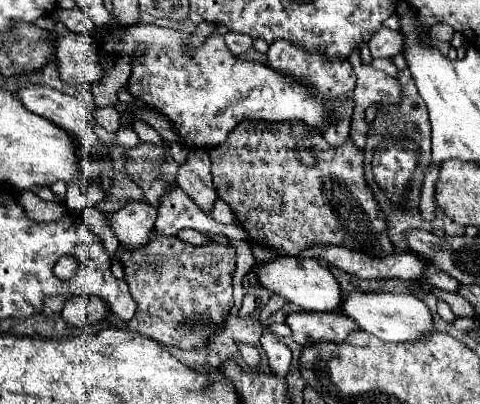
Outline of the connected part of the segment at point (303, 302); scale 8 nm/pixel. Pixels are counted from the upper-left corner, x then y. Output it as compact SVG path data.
M277 257L269 263L257 263L255 273L261 281L261 285L273 293L279 293L289 299L289 303L295 303L303 311L333 311L339 313L343 305L343 291L339 281L331 275L329 267L319 259L299 259L299 257Z

